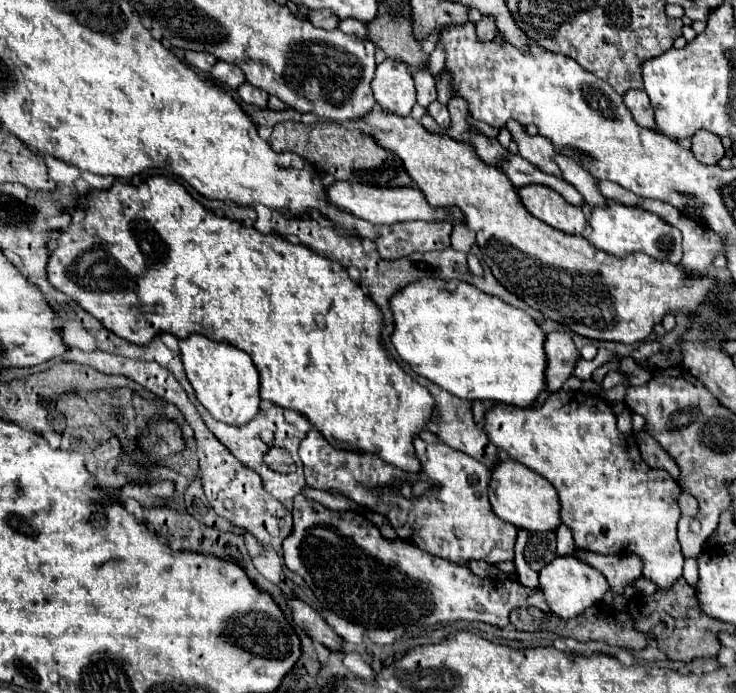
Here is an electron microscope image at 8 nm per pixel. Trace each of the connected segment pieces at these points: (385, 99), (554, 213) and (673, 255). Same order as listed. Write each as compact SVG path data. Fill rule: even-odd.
M386 58L376 66L372 90L376 102L398 116L408 116L416 104L416 88L410 68L392 58Z
M528 184L516 190L526 210L538 220L566 232L582 234L586 228L586 216L582 208L572 206L556 190L542 184Z
M606 198L606 206L592 208L588 226L590 226L590 234L586 236L586 240L608 254L626 256L632 252L644 252L656 260L666 260L672 264L680 264L680 260L682 260L680 230L644 208L624 206L612 198Z

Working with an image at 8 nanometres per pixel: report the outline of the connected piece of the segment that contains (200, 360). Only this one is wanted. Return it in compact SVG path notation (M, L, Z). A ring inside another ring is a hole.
M202 334L180 338L180 358L200 404L220 422L242 426L260 410L260 380L252 358L234 346L214 342Z

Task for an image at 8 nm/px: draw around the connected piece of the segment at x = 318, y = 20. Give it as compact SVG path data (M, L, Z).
M310 10L308 20L324 30L334 30L338 26L338 18L330 10Z

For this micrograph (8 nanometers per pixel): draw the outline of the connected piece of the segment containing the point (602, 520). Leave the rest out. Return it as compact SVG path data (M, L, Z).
M558 390L546 398L540 408L516 408L496 404L486 412L486 434L512 460L522 462L530 470L552 482L562 504L562 522L572 530L578 550L596 554L638 554L644 558L644 578L652 580L660 590L670 588L682 576L684 556L676 538L680 518L678 482L660 468L650 468L638 450L634 434L622 434L616 428L616 414L610 404L600 398L570 396Z

